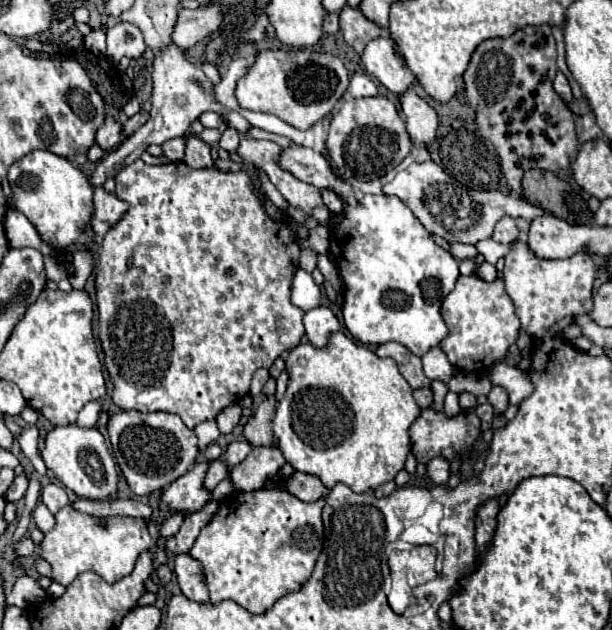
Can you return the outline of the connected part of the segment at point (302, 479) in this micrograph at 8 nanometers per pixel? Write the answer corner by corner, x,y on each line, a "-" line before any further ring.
294,471
280,487
284,491
296,495
300,501
318,501
318,499
322,499
330,493
322,485
322,481
318,481
318,477
306,475
306,473
300,473
300,471

